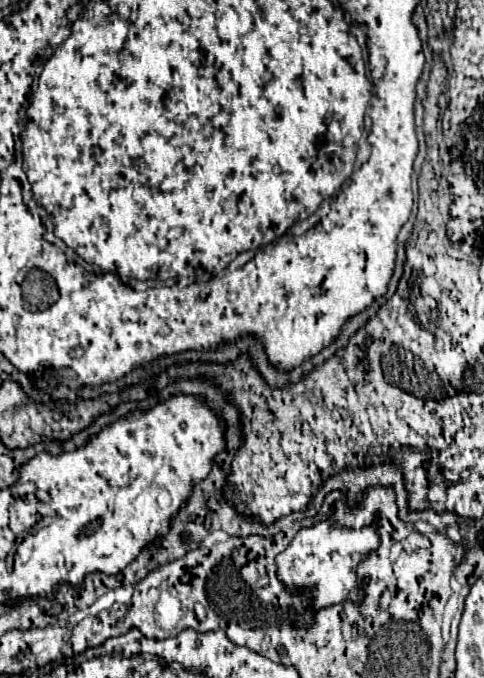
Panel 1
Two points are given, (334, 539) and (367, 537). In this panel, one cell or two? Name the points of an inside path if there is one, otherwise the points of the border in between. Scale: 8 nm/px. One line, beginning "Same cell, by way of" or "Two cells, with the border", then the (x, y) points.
Same cell, by way of (351, 540)

